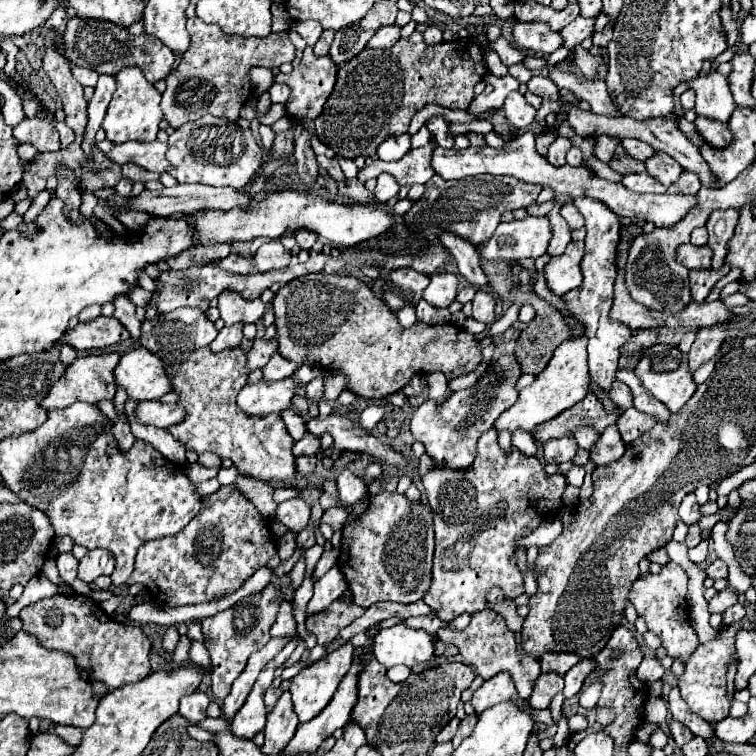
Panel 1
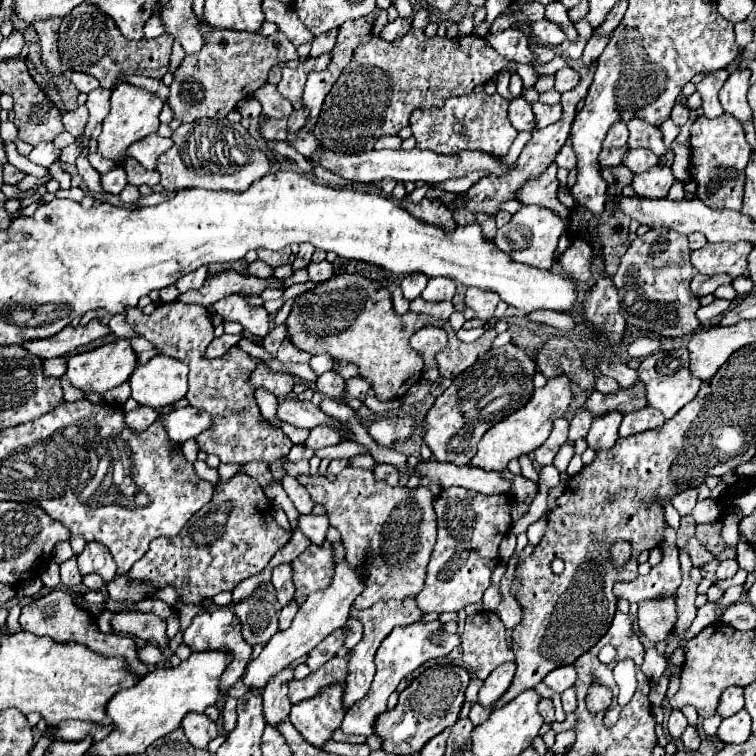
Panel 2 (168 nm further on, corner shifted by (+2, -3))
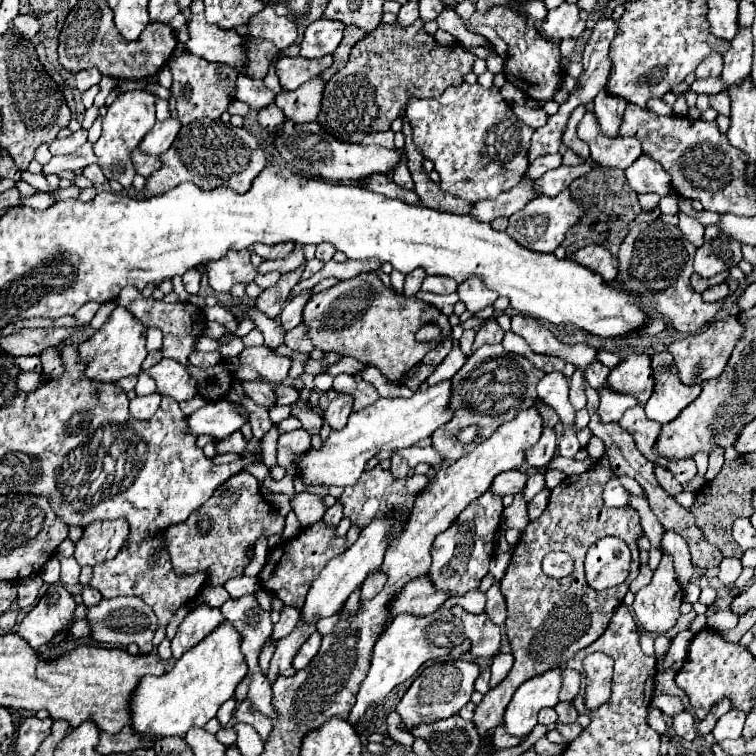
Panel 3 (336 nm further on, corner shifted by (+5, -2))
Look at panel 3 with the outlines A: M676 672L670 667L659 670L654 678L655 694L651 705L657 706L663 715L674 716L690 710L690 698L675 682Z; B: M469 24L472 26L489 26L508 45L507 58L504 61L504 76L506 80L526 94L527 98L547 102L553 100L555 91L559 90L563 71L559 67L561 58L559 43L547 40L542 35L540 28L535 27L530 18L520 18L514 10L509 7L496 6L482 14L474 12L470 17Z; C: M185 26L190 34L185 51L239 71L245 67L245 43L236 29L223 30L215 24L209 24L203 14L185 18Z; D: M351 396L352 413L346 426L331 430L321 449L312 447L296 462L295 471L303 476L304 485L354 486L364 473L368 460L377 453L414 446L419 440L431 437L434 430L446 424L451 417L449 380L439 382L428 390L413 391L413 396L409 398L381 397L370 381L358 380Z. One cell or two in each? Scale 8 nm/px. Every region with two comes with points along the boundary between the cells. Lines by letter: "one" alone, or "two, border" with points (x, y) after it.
A: two, border (655, 693), (661, 692), (675, 695), (686, 709)
B: one
C: one
D: two, border (381, 397), (357, 411), (352, 411)

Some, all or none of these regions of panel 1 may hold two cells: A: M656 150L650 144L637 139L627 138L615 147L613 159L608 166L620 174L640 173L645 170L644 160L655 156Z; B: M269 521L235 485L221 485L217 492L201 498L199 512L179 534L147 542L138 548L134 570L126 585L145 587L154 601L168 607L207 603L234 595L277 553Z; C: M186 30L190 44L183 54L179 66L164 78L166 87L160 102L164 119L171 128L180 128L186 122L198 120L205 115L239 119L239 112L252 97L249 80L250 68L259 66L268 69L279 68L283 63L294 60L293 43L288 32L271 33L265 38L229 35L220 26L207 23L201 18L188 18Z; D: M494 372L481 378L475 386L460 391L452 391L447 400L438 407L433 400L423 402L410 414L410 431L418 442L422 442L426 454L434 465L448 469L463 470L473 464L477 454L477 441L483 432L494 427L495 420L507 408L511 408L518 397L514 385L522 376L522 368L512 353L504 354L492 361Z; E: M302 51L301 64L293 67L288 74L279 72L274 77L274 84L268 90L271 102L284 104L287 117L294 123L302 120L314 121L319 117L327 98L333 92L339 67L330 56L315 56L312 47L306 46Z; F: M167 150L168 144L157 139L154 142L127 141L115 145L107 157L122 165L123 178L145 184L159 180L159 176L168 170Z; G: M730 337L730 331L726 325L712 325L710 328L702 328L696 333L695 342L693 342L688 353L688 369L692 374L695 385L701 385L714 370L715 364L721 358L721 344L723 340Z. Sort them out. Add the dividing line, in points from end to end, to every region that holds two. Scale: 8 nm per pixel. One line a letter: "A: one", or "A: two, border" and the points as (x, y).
A: two, border (621, 143), (631, 155), (643, 161)
B: one
C: one
D: one
E: two, border (274, 82), (283, 82), (289, 89), (289, 95), (284, 105)
F: two, border (121, 164), (127, 162), (136, 163), (145, 169), (156, 171), (159, 175)
G: two, border (720, 352), (717, 352), (705, 361), (692, 374)

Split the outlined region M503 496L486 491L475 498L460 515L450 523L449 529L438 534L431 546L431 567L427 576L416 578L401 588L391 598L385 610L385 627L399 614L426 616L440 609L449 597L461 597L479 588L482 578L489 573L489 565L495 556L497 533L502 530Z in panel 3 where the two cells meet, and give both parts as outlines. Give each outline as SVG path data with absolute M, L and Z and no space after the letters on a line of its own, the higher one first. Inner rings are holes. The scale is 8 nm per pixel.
M486 491L475 498L460 515L450 523L449 529L438 534L431 546L431 567L428 578L435 590L461 597L479 588L482 578L489 573L489 565L495 556L497 533L502 530L503 496Z
M427 576L416 578L401 588L391 598L385 610L385 627L399 614L412 614L414 617L426 616L440 609L449 594L435 590Z

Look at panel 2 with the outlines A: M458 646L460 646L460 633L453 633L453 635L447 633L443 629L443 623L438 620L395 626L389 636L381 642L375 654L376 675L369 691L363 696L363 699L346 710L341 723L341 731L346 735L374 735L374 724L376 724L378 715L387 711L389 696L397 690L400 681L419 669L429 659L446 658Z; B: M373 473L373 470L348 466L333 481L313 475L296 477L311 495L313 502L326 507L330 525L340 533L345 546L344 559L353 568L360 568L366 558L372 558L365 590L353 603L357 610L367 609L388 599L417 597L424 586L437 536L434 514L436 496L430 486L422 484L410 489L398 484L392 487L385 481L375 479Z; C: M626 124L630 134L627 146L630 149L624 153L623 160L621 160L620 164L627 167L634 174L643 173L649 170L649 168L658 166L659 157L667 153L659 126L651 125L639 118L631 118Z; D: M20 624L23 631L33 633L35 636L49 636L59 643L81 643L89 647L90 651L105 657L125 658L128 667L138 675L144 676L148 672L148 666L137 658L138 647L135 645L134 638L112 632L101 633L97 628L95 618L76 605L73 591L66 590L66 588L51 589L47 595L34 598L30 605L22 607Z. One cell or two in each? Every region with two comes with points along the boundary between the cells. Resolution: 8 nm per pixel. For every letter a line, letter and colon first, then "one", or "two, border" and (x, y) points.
A: one
B: one
C: two, border (630, 148), (648, 148), (658, 157)
D: one

